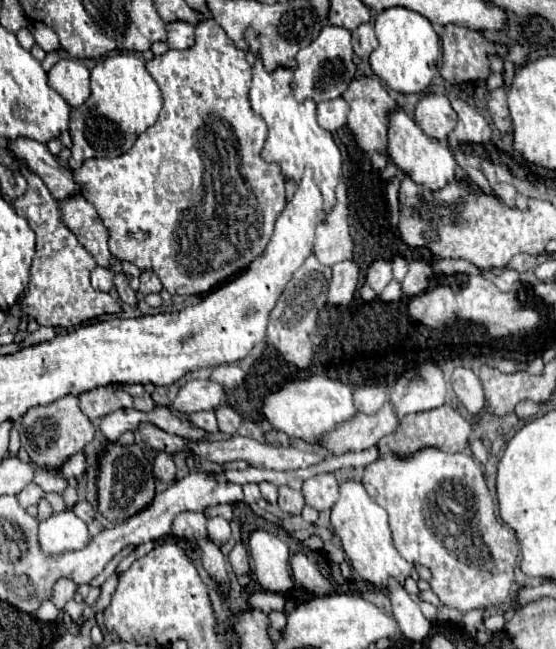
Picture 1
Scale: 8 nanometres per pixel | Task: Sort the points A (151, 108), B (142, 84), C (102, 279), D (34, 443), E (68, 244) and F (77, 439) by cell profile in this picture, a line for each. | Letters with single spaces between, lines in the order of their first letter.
A B
C
D F
E

